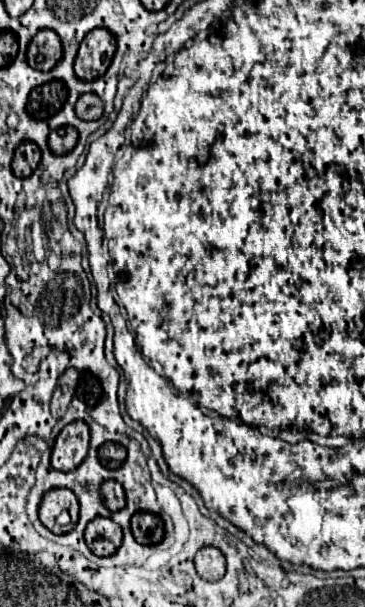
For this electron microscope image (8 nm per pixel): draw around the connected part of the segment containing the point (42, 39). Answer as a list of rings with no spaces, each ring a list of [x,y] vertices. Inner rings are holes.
[[[39,30],[29,44],[27,62],[35,70],[51,70],[63,56],[61,40],[53,30]]]

